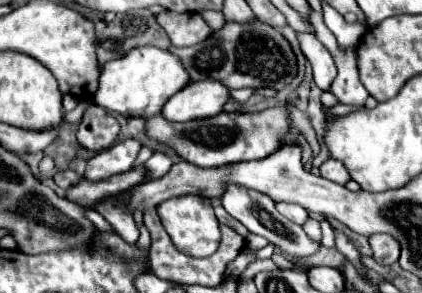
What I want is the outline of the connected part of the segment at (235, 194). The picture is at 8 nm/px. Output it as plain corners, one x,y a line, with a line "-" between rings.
229,184
227,190
225,190
225,194
223,194
223,198
221,198
221,204
223,204
223,208
225,208
233,218
237,218
249,232
267,238
267,240
269,240
271,244
275,244
283,254
291,254
293,258
305,258
305,256
315,254
315,252
321,248
319,242
307,238
305,230
303,230
299,224
291,222
289,218
283,218
283,214
277,212
275,202
273,202
267,194
261,194
261,192
257,192
257,190
249,190
249,188
243,188
243,186
233,186
233,184

